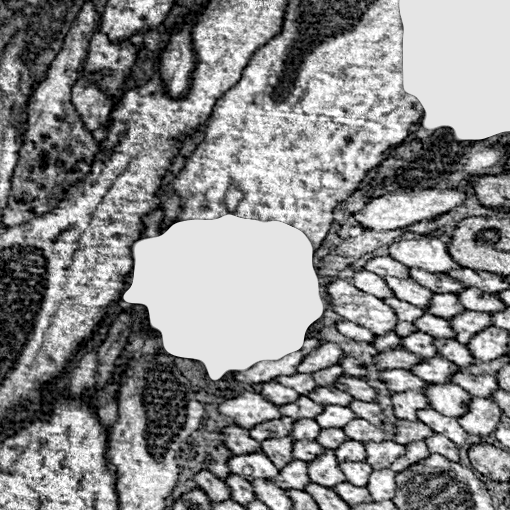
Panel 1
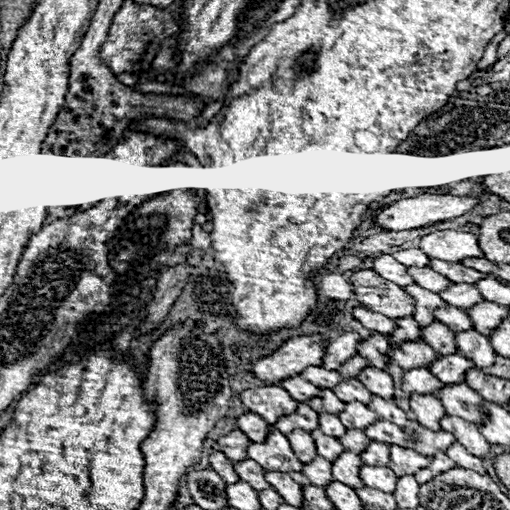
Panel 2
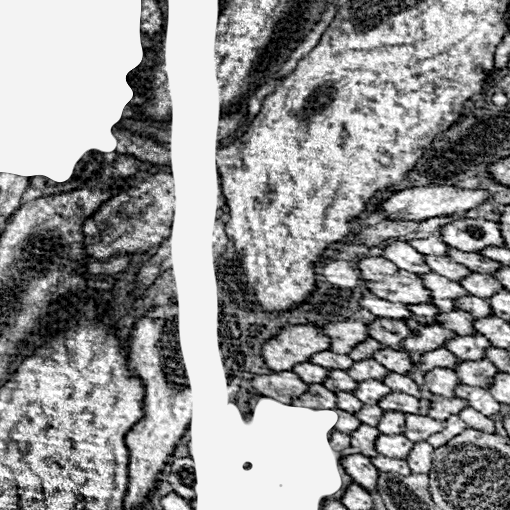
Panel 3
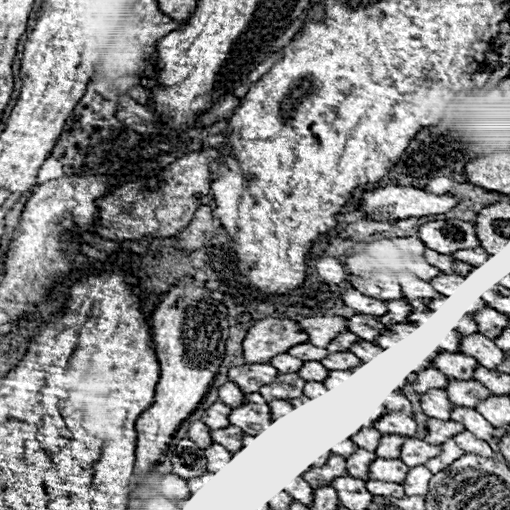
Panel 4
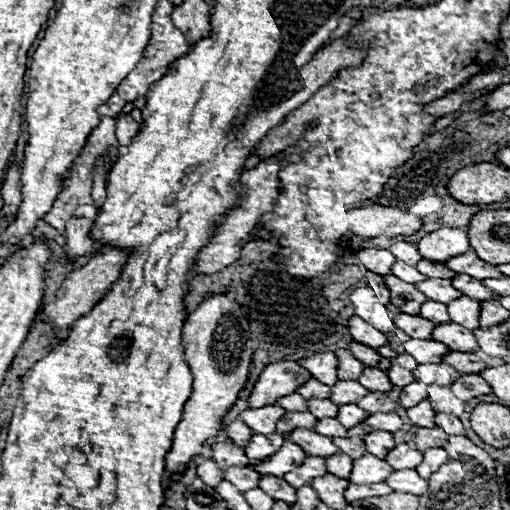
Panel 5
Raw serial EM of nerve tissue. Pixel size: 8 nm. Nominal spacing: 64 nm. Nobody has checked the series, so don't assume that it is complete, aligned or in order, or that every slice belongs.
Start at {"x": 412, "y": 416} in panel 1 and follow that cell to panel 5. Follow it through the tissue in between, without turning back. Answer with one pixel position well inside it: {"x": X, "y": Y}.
{"x": 423, "y": 416}

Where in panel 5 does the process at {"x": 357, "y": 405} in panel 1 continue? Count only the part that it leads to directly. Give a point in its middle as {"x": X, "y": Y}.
{"x": 374, "y": 403}

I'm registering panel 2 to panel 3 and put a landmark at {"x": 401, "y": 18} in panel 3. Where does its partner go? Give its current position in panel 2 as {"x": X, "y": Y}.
{"x": 388, "y": 3}

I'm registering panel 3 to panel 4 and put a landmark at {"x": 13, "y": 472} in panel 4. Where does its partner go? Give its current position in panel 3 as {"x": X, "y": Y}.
{"x": 3, "y": 493}

